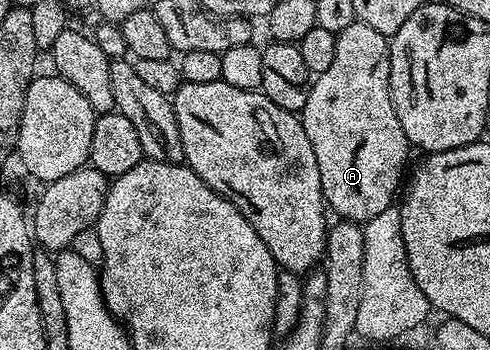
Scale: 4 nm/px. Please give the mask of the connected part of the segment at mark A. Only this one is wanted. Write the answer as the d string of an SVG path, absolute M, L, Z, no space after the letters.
M356 21L349 25L349 29L336 35L335 40L337 54L333 56L333 65L329 65L325 73L314 76L309 101L305 101L301 118L305 137L309 137L309 145L313 145L313 154L317 157L317 169L321 169L323 202L334 214L335 211L339 214L336 216L340 220L362 225L396 202L404 178L403 166L407 163L409 144L405 129L401 129L401 121L397 121L391 100L391 49L388 36Z

